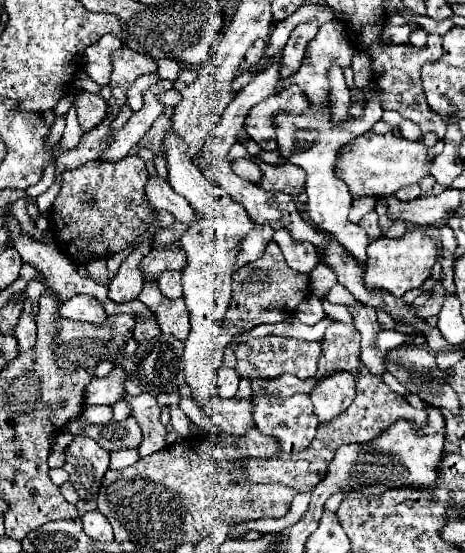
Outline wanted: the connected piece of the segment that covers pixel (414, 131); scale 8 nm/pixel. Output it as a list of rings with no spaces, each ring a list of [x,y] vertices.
[[[402,120],[400,122],[400,130],[402,130],[402,136],[408,138],[408,140],[418,140],[422,136],[420,128],[416,124],[412,124],[410,120]]]

